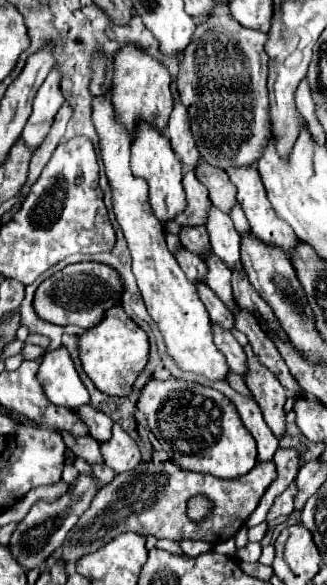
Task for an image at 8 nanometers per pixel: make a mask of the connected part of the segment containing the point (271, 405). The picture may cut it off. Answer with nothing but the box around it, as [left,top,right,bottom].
[245,347,287,441]

